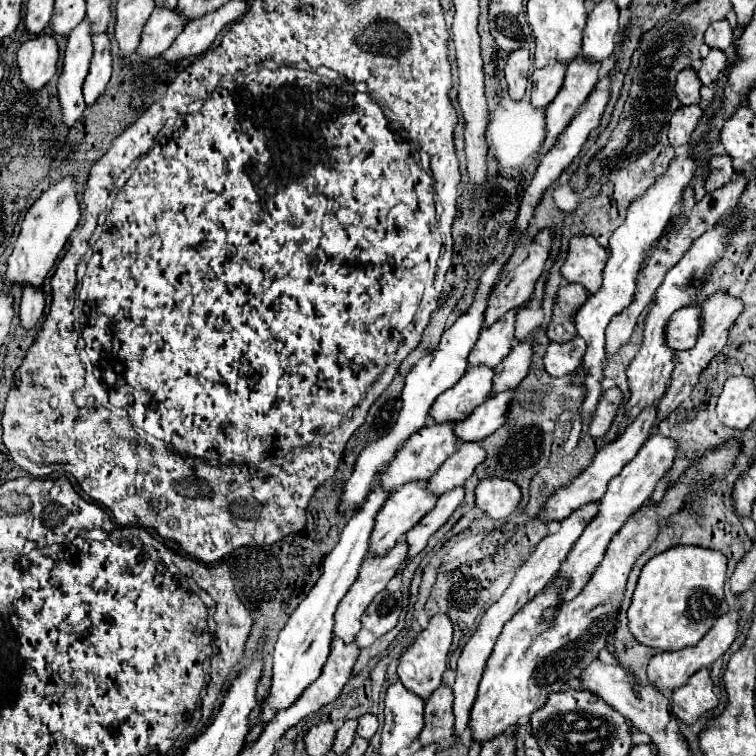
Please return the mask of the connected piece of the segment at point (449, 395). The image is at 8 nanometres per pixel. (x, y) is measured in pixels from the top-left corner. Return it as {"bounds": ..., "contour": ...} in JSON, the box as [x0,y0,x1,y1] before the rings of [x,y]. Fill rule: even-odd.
{"bounds":[432,367,492,423],"contour":[[[468,367],[464,377],[444,391],[432,405],[432,419],[436,423],[460,421],[472,413],[472,409],[486,401],[492,391],[492,367]]]}

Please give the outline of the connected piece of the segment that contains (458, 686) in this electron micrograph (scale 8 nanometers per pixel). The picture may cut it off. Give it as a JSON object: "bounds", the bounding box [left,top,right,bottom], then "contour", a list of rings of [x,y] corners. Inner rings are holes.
{"bounds":[452,503,598,735],"contour":[[[586,503],[584,507],[578,507],[576,511],[572,511],[572,515],[568,515],[566,519],[560,521],[560,531],[558,533],[552,533],[552,535],[544,537],[538,543],[538,547],[534,549],[534,553],[516,571],[510,587],[504,591],[504,595],[494,605],[488,607],[488,611],[480,619],[478,629],[474,631],[474,635],[470,637],[470,641],[464,645],[462,655],[458,659],[458,667],[456,667],[456,681],[452,685],[452,691],[454,691],[454,717],[456,717],[454,731],[456,731],[456,735],[462,735],[462,731],[468,727],[468,715],[472,711],[472,703],[476,701],[478,683],[482,679],[482,673],[484,673],[486,661],[488,661],[488,657],[492,653],[492,647],[494,647],[498,635],[502,633],[502,627],[506,625],[506,621],[510,621],[530,599],[534,599],[558,575],[560,565],[566,559],[568,551],[572,551],[576,539],[582,535],[584,527],[592,521],[592,515],[596,515],[596,507],[598,507],[598,503]]]}

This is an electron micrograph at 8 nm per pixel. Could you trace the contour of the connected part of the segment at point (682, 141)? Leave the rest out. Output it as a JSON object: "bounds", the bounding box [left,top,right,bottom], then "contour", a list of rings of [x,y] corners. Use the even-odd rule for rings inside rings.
{"bounds":[668,105,702,147],"contour":[[[698,105],[680,107],[670,119],[670,131],[668,131],[670,145],[672,147],[688,145],[694,131],[696,131],[696,125],[698,125],[700,117],[702,117],[702,109]]]}

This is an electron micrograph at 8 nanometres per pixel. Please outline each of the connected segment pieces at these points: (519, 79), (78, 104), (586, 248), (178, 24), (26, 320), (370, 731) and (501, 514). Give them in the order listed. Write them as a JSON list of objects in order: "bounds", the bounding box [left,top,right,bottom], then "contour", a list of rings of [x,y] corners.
[{"bounds":[506,49,530,101],"contour":[[[528,49],[512,51],[506,63],[506,83],[508,83],[508,93],[514,101],[520,101],[524,97],[526,83],[528,83],[528,71],[530,71]]]},{"bounds":[58,19,92,127],"contour":[[[84,19],[68,37],[62,73],[58,79],[58,99],[62,107],[62,121],[72,127],[84,113],[86,103],[82,99],[82,83],[88,75],[88,63],[92,59],[92,37],[88,19]]]},{"bounds":[562,235,608,293],"contour":[[[590,235],[572,237],[568,257],[562,265],[562,275],[570,283],[584,285],[590,293],[596,293],[602,283],[604,263],[608,263],[608,251]]]},{"bounds":[136,9,186,57],"contour":[[[154,9],[144,25],[142,39],[136,53],[142,57],[162,55],[172,45],[176,35],[180,35],[184,25],[186,25],[184,19],[176,11]]]},{"bounds":[20,287,44,331],"contour":[[[26,287],[22,291],[22,301],[20,301],[20,323],[22,323],[24,331],[36,329],[42,313],[44,313],[44,293],[42,293],[42,289]]]},{"bounds":[358,715,378,741],"contour":[[[362,715],[358,721],[360,721],[358,723],[358,735],[364,737],[366,741],[370,741],[374,737],[374,733],[378,731],[378,719],[376,719],[376,715]]]},{"bounds":[476,479,522,519],"contour":[[[484,479],[476,487],[476,505],[492,519],[506,519],[520,503],[522,491],[506,479]]]}]

